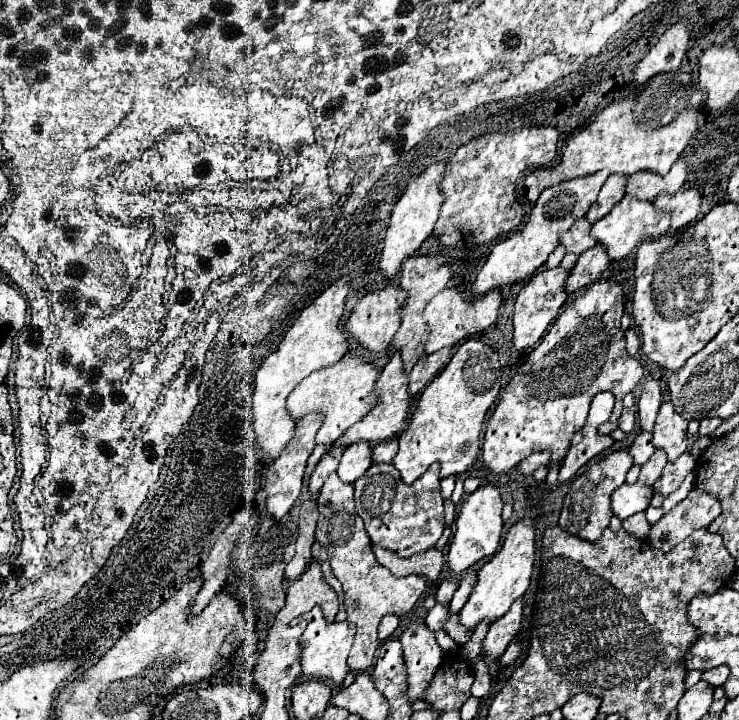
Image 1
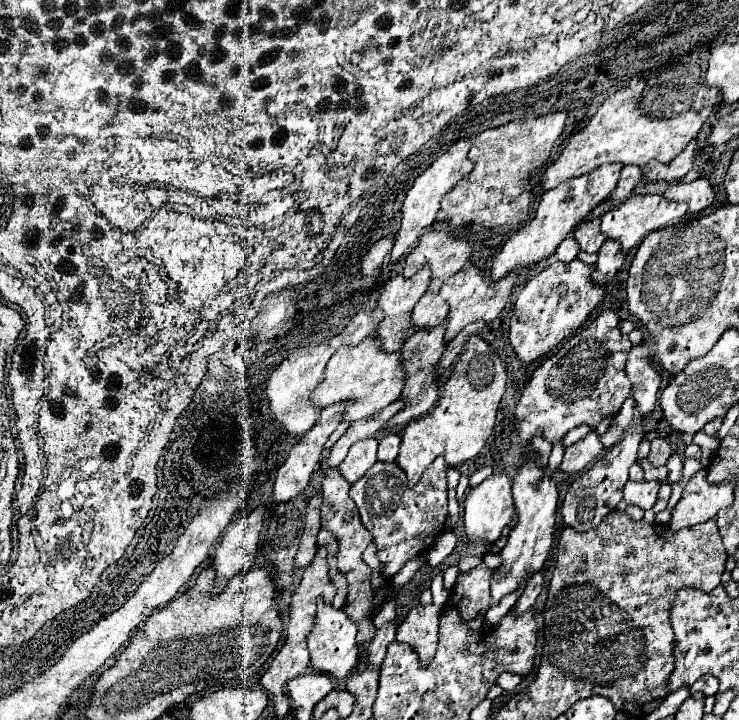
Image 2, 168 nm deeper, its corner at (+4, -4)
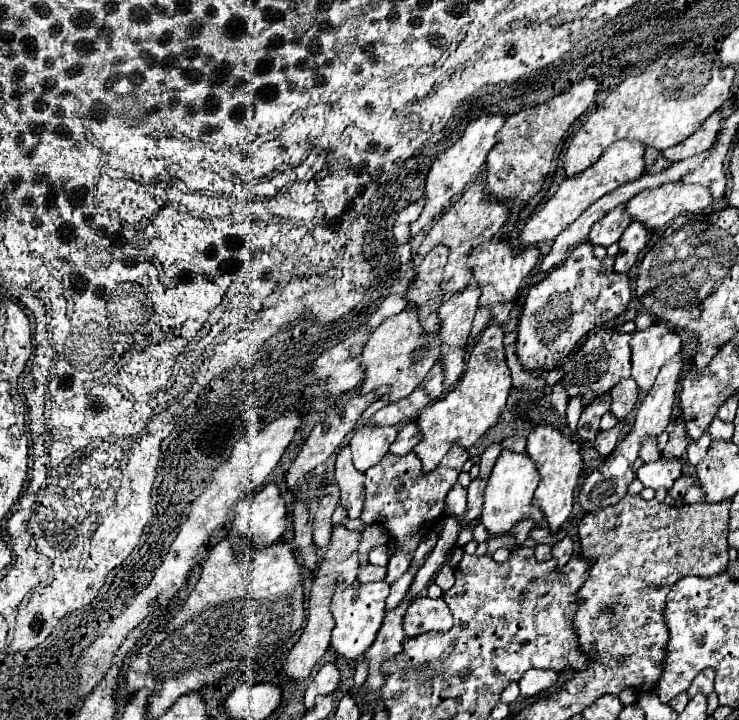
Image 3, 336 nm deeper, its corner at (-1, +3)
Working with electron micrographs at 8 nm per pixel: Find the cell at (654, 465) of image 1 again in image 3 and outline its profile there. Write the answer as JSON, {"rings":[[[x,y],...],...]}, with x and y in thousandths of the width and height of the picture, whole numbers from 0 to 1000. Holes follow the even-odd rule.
{"rings":[[[917,585],[912,590],[912,599],[907,601],[907,610],[904,610],[899,626],[896,626],[896,635],[901,635],[901,638],[907,638],[907,635],[923,635],[926,626],[928,626],[928,621],[931,621],[931,615],[934,613],[928,607],[928,596],[926,596],[923,585]]]}

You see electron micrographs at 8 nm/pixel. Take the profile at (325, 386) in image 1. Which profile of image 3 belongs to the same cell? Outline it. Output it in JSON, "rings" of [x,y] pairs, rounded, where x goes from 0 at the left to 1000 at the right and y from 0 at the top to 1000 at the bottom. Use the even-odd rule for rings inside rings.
{"rings":[[[547,429],[544,435],[522,443],[506,463],[501,463],[495,479],[490,479],[484,499],[493,513],[493,526],[484,538],[484,549],[495,549],[512,538],[525,538],[525,543],[514,554],[522,560],[539,557],[566,538],[566,532],[590,504],[593,493],[595,493],[593,465],[574,463],[563,432]]]}

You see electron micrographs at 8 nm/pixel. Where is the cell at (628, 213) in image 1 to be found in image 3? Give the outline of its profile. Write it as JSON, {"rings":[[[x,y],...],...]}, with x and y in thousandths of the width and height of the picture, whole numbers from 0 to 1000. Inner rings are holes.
{"rings":[[[901,254],[888,263],[874,263],[863,268],[858,276],[847,282],[847,296],[855,307],[866,307],[874,318],[888,321],[901,315],[909,304],[926,299],[926,296],[950,296],[963,282],[963,271],[950,257],[931,257],[931,254]]]}

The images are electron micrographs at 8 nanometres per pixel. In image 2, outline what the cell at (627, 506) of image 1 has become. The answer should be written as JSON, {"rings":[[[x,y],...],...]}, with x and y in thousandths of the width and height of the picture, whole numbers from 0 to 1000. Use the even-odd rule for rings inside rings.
{"rings":[[[867,667],[867,669],[848,669],[846,681],[843,681],[843,692],[848,700],[862,700],[867,703],[870,708],[878,708],[884,706],[884,700],[889,697],[889,686],[892,686],[892,669],[884,667],[884,669],[876,669],[876,667]]]}

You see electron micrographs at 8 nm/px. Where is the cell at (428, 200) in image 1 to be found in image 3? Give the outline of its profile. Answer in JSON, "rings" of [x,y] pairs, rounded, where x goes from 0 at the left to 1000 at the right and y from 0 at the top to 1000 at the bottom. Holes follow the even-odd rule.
{"rings":[[[674,157],[674,160],[652,160],[650,165],[639,168],[639,171],[631,176],[625,193],[620,193],[606,210],[601,210],[601,213],[585,226],[585,232],[582,232],[582,238],[579,238],[579,243],[576,243],[576,260],[574,260],[576,285],[574,285],[574,290],[571,290],[571,296],[568,296],[568,301],[566,301],[566,307],[560,307],[560,310],[555,313],[555,326],[558,326],[558,329],[566,326],[576,313],[582,313],[582,310],[587,307],[587,301],[593,301],[593,299],[598,296],[601,285],[604,285],[612,274],[617,274],[617,271],[639,251],[641,240],[650,240],[650,235],[652,235],[652,229],[655,229],[655,224],[658,224],[660,210],[663,210],[663,207],[668,204],[668,199],[671,199],[671,190],[668,190],[668,188],[671,188],[671,182],[679,176],[682,165],[685,165],[685,160]]]}

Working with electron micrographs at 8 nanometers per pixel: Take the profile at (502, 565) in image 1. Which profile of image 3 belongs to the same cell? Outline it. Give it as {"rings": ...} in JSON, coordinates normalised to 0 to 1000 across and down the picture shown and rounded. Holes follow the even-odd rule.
{"rings":[[[728,593],[714,604],[712,629],[717,638],[723,638],[728,654],[731,654],[731,671],[723,685],[723,699],[728,704],[733,704],[742,735],[747,743],[752,743],[758,738],[760,726],[769,721],[774,701],[777,701],[777,676],[782,674],[782,663],[788,654],[785,618],[777,607],[760,604],[750,593]]]}

